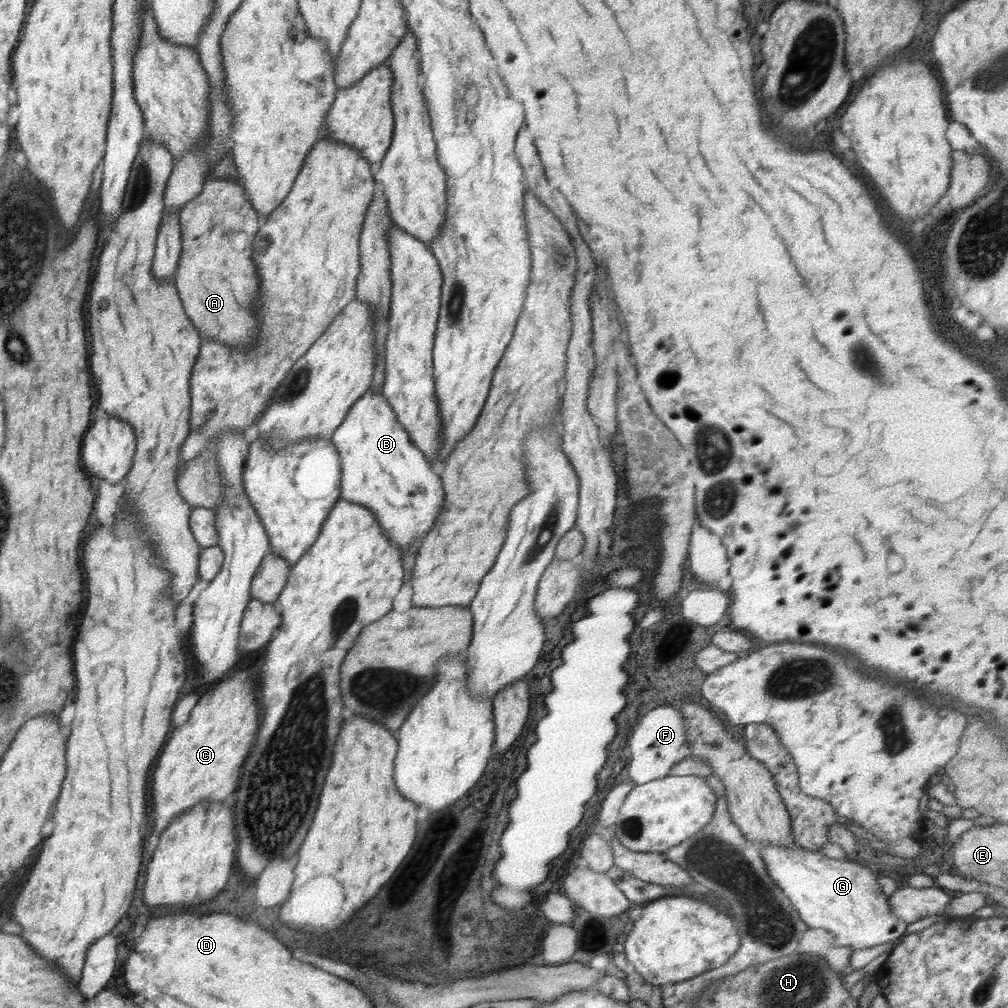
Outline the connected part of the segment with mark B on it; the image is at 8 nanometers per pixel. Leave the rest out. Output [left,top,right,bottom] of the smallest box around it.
[330,388,446,552]

